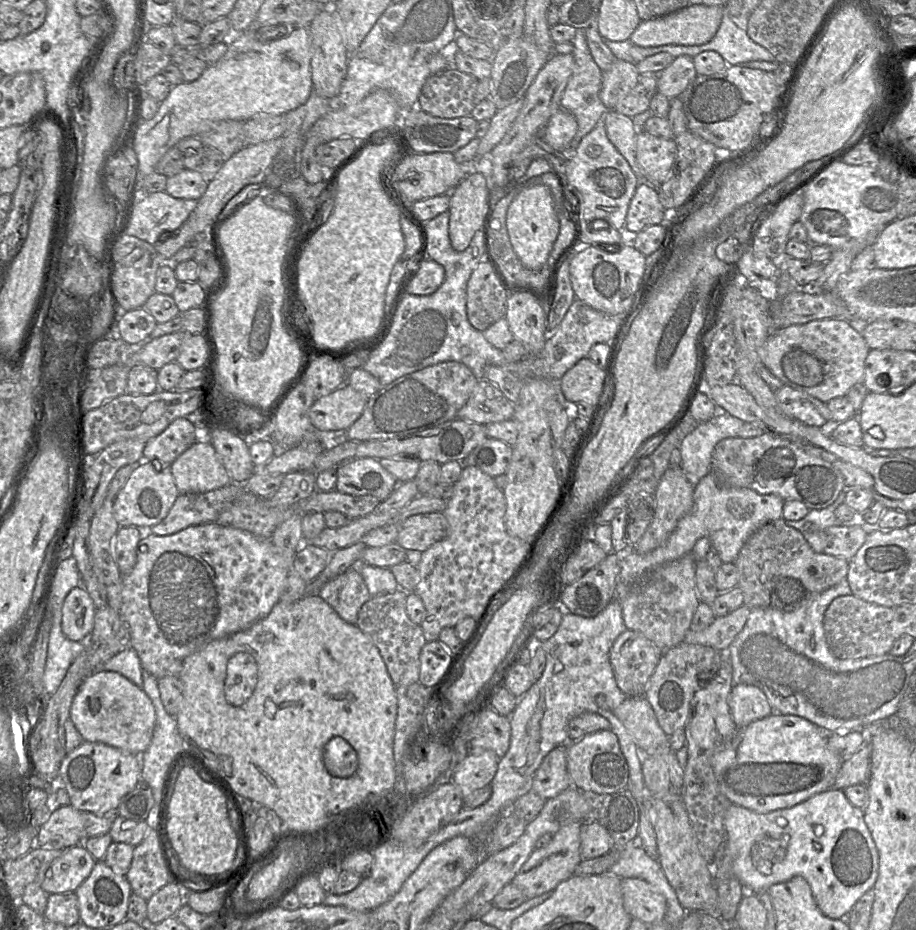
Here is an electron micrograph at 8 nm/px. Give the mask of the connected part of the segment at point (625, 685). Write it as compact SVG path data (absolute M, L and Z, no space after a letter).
M626 629L610 649L610 663L618 687L627 697L644 696L663 651L640 632Z

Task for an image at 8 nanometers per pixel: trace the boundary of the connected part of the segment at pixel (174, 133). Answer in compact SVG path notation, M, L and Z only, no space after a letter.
M308 28L294 29L287 37L274 41L260 41L255 31L244 31L234 33L226 43L228 50L220 60L208 65L197 80L172 86L168 96L159 104L156 115L150 120L141 120L131 148L104 163L102 180L118 200L127 198L135 179L142 180L155 172L163 155L181 139L205 134L223 120L247 121L258 113L285 115L308 100L313 91L311 36Z

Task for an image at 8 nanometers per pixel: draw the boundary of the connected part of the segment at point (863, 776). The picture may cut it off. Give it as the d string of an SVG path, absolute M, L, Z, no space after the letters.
M864 743L851 757L844 760L835 779L833 788L866 784L870 775L871 747Z

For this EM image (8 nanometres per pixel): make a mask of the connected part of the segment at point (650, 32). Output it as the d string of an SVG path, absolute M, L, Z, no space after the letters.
M691 5L664 16L641 20L629 40L640 47L657 47L668 44L703 45L709 42L717 33L723 15L723 6Z

